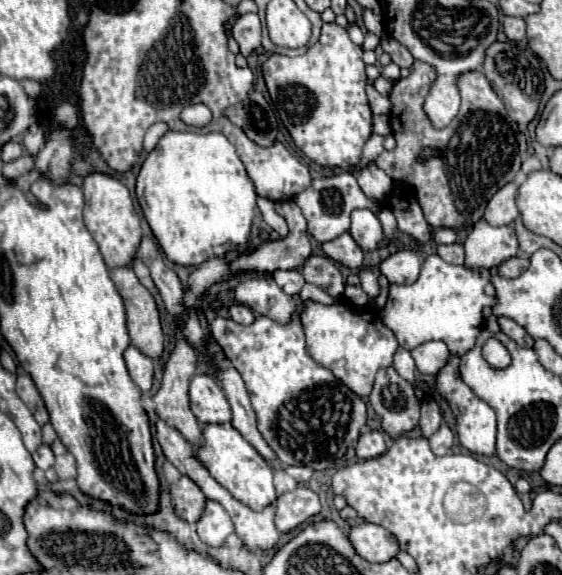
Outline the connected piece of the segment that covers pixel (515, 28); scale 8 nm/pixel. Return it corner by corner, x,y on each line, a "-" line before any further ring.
505,16
503,18
503,32
513,42
523,40
525,38
525,20
523,18
515,18
515,16

